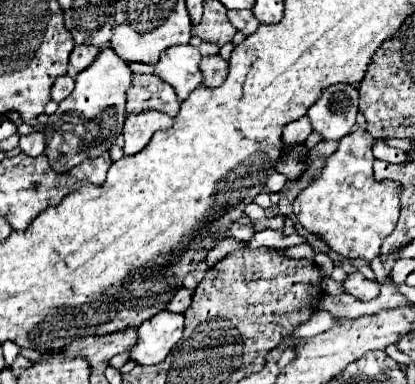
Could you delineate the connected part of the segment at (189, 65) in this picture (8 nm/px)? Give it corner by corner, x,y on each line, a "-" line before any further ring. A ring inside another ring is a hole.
190,44
170,46
160,54
154,74
160,80
168,82
176,90
176,96
184,102
188,94
202,84
202,74
198,68
200,58
202,56
198,48

